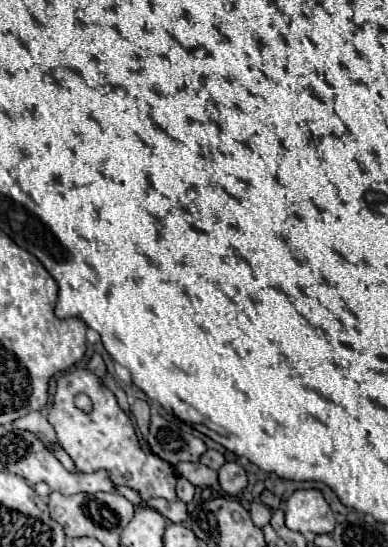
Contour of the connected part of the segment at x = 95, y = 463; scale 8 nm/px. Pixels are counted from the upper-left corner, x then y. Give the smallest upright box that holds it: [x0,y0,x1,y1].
[47,368,177,502]

